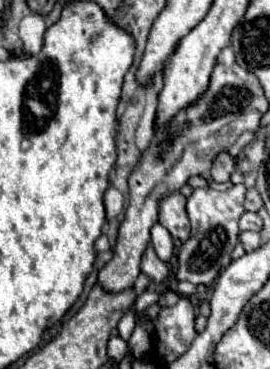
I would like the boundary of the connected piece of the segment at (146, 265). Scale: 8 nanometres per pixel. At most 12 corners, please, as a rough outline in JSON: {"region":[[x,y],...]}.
{"region":[[152,245],[144,251],[142,273],[154,283],[168,277],[168,263]]}

